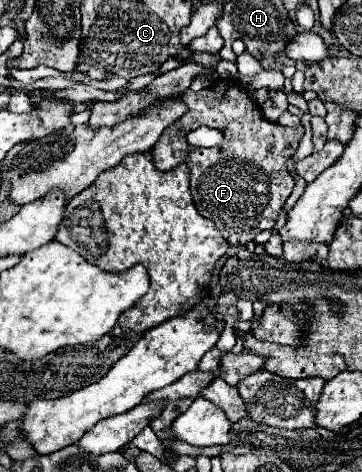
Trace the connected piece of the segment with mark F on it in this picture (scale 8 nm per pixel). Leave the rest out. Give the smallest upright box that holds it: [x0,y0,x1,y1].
[153,82,303,246]

